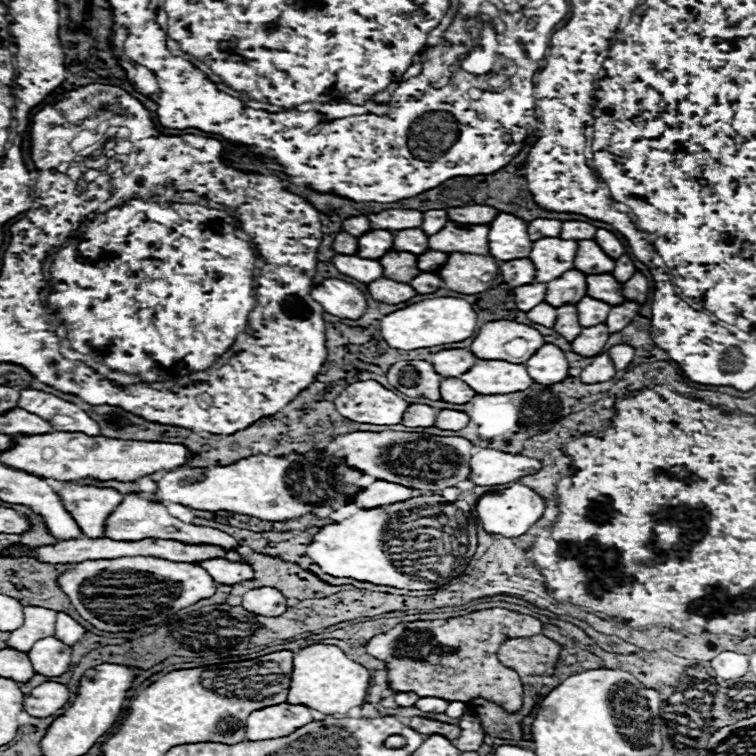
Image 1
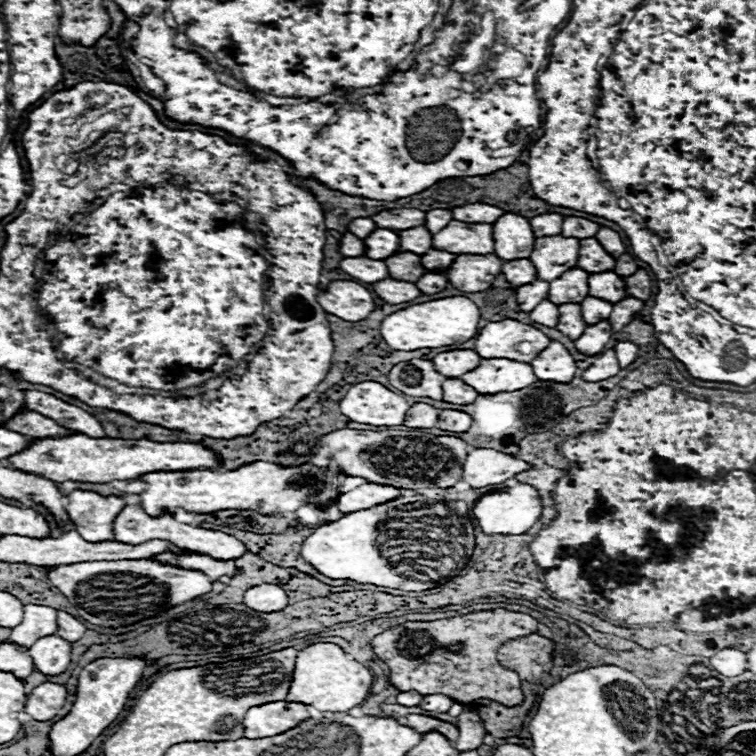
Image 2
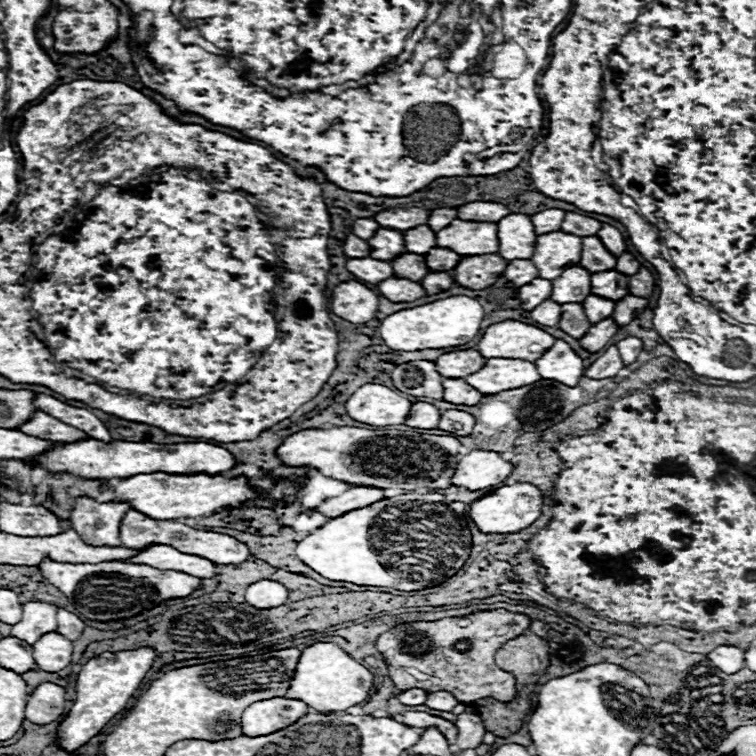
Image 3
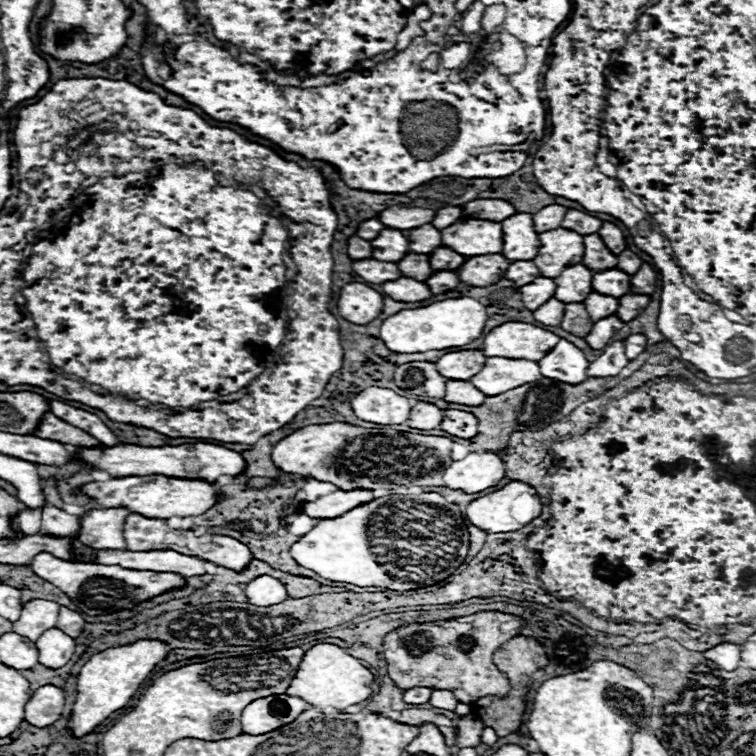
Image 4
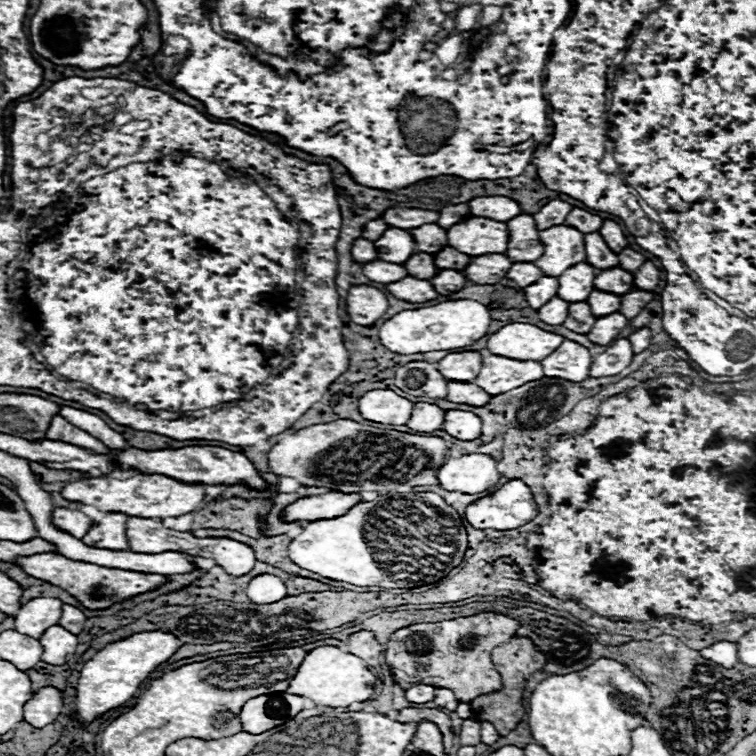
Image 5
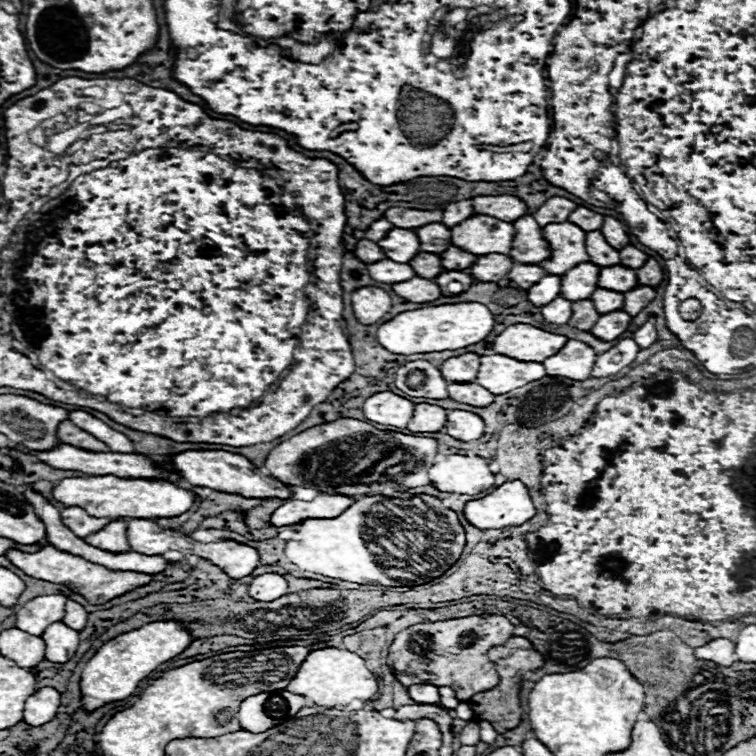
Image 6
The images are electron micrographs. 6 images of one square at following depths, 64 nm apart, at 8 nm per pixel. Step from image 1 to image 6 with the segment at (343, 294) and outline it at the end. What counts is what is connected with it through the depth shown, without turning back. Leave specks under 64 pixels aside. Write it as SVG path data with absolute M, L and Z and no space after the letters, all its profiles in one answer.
M376 286L358 288L352 292L354 316L360 324L374 324L392 308L392 298L386 290Z

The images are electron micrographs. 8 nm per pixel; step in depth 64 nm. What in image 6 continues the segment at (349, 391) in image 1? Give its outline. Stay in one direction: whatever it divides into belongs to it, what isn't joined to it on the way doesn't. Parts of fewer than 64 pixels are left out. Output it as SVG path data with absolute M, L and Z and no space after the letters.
M378 392L364 402L364 416L378 424L406 428L414 414L414 404L394 392Z

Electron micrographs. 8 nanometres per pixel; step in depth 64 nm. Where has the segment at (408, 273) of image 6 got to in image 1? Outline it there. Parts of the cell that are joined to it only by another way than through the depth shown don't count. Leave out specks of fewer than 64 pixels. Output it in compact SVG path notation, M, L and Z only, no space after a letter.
M336 254L336 256L332 258L332 262L334 262L334 266L336 266L342 274L346 274L346 276L350 276L350 278L356 278L358 282L370 284L370 282L374 282L374 280L378 280L378 278L384 276L384 268L382 268L382 264L380 264L378 260L368 260L368 258L360 258L360 256Z

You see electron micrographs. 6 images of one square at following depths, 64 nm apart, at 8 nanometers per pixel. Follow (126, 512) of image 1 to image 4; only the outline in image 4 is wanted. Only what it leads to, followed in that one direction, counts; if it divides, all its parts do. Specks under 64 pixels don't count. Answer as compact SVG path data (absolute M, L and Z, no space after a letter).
M130 514L124 524L124 538L126 538L126 548L136 550L136 552L150 552L150 550L176 550L188 556L198 556L202 560L210 560L218 566L224 566L234 572L242 572L248 568L252 562L252 552L246 544L230 538L230 536L218 536L218 534L206 534L206 536L196 536L192 530L172 530L166 526L164 520L154 520L146 518L140 514Z

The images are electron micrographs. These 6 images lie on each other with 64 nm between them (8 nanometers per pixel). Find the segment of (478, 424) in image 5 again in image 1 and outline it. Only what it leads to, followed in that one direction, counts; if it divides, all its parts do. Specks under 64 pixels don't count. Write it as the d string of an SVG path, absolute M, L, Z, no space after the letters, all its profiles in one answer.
M440 410L436 416L436 428L442 430L462 430L470 422L470 416L458 410Z

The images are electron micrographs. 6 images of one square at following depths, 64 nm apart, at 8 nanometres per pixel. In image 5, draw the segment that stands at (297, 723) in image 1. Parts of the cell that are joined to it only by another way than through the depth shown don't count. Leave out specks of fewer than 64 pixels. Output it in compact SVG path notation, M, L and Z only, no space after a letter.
M288 692L262 694L256 698L250 698L242 706L240 722L246 732L260 734L288 722L304 708L312 708L312 704L302 696L294 696Z

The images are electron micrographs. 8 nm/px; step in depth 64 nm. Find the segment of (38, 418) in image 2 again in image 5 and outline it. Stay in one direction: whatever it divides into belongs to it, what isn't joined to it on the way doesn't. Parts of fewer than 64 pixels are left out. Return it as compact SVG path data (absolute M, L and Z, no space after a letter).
M56 416L52 420L52 426L48 430L48 438L50 440L60 440L60 442L68 442L68 444L74 444L74 446L80 446L80 448L86 448L86 450L92 450L92 452L98 452L98 454L108 454L110 448L106 448L98 438L90 436L88 432L72 426L68 420L64 420L62 416Z

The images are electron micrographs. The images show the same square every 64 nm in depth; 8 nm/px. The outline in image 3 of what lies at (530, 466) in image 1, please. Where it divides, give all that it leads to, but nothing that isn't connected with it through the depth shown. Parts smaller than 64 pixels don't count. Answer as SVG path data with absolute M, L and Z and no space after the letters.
M472 450L466 454L458 468L452 474L454 486L464 486L466 490L484 490L490 486L498 486L502 480L506 480L512 472L512 464L502 460L498 452L488 450Z

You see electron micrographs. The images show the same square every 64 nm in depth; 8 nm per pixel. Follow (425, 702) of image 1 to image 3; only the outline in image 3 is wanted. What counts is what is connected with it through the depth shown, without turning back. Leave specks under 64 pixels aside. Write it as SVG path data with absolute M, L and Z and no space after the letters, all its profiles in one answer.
M432 692L426 700L426 706L428 708L434 708L434 710L444 710L444 712L450 712L454 706L458 704L458 700L450 694L450 692Z

